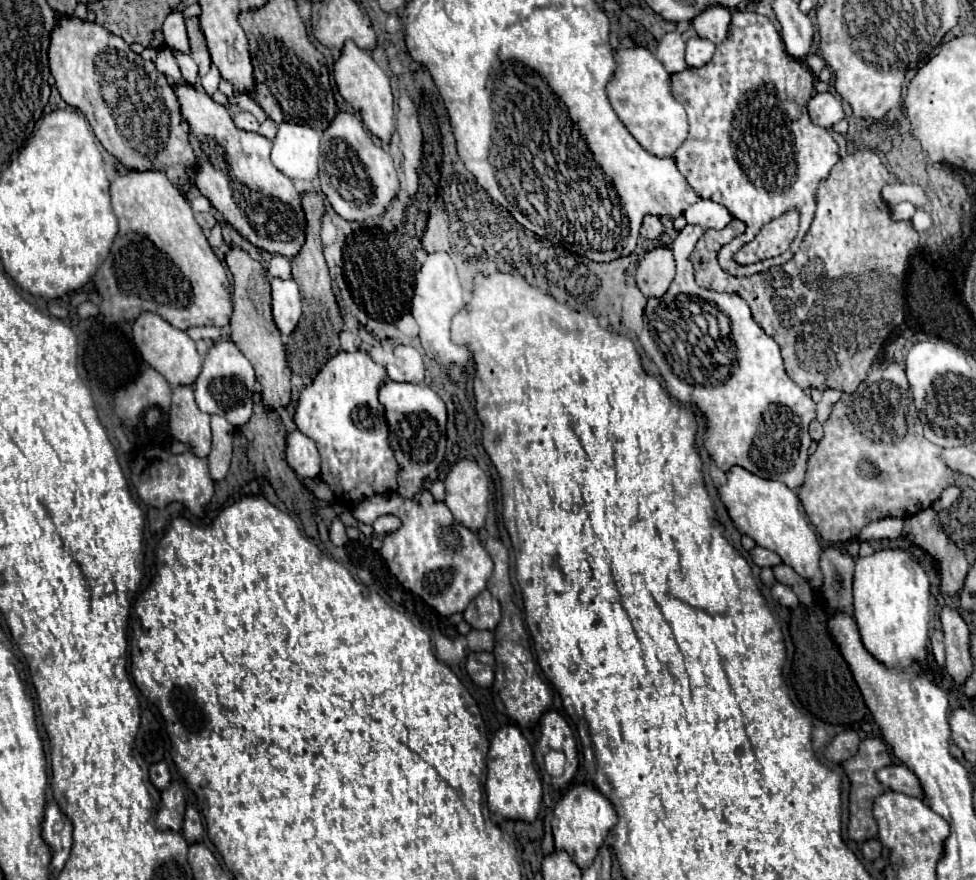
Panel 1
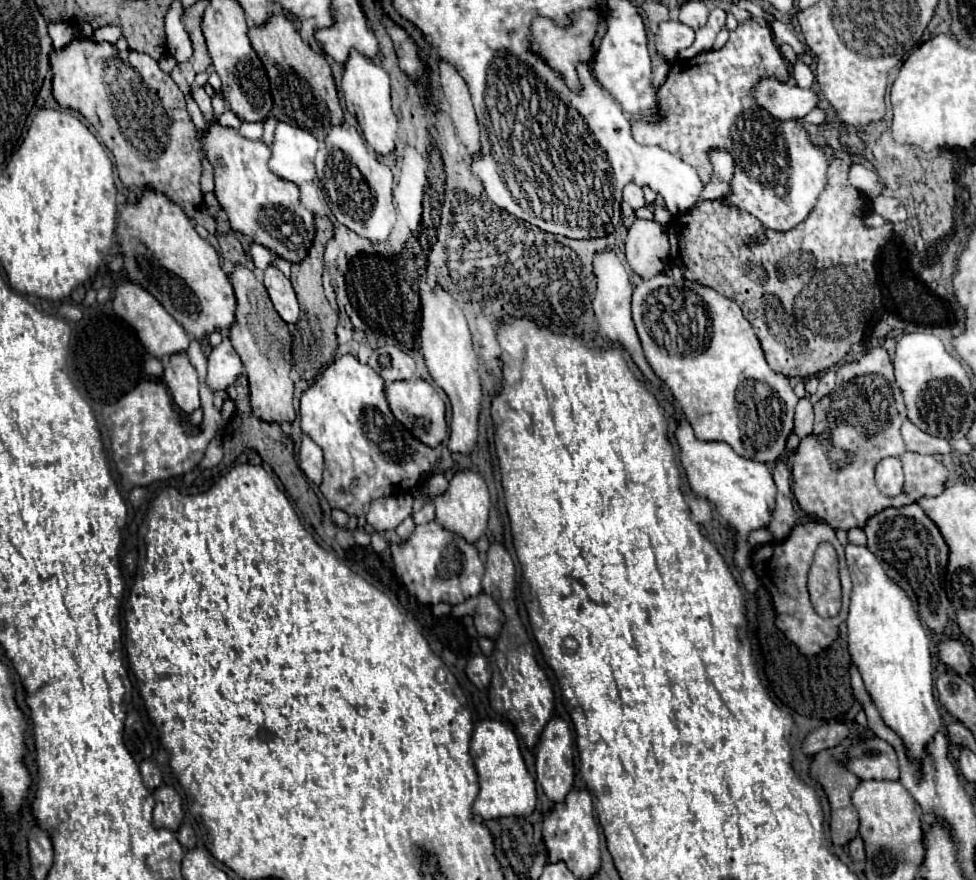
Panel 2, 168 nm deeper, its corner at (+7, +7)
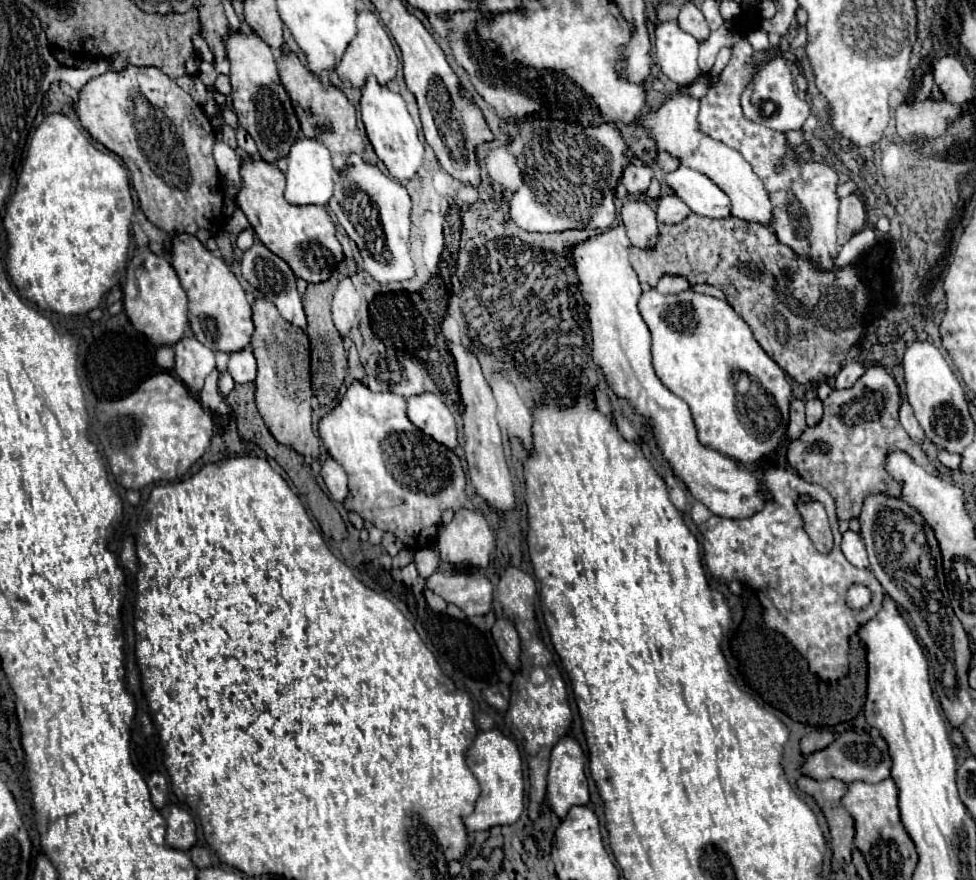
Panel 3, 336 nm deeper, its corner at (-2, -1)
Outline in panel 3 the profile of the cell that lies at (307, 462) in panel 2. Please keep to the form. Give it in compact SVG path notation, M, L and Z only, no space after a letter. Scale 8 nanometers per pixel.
M327 459L323 463L323 469L321 469L321 477L331 493L331 497L335 501L345 501L349 497L349 487L347 487L347 473L343 471L343 467L333 461L333 459Z

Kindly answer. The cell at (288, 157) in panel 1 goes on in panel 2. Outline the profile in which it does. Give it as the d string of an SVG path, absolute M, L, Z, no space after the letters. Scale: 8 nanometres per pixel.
M278 121L268 167L278 177L288 179L296 185L304 181L312 181L316 177L314 171L316 149L318 149L318 141L310 131Z

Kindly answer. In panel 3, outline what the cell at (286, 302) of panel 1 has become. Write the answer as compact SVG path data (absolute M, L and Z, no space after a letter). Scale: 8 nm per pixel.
M255 241L247 251L243 251L243 257L241 257L241 273L243 273L243 279L249 285L253 285L259 293L263 293L263 297L267 301L271 301L279 309L279 313L281 313L283 319L287 319L295 327L301 327L301 329L307 327L305 313L303 313L303 305L301 305L301 297L297 293L295 275L293 275L291 267L281 257L277 257L273 251L269 251L261 241Z

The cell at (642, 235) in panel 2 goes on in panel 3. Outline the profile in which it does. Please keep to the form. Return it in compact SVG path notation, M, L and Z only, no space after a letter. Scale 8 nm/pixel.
M635 199L627 201L621 207L621 219L627 229L627 237L631 243L639 249L653 247L657 241L657 219L655 211L649 207L649 203Z

